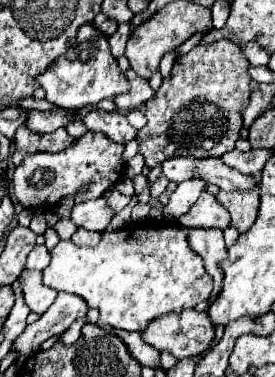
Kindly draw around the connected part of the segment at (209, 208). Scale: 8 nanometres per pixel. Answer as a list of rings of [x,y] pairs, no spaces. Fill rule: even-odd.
[[[202,193],[198,201],[190,207],[186,215],[178,219],[182,227],[200,227],[200,229],[226,229],[230,225],[230,213],[216,201],[214,195]]]

